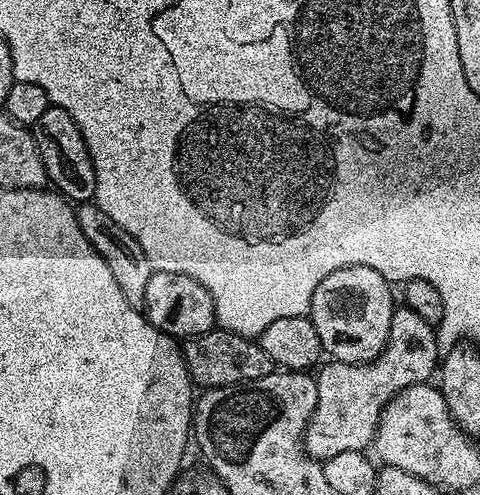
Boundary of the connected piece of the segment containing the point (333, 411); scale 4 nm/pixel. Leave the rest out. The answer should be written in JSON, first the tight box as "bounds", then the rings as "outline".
{"bounds":[304,305,442,464],"outline":[[[397,305],[392,312],[388,343],[373,362],[328,360],[319,367],[320,374],[315,375],[318,404],[304,433],[304,451],[307,452],[308,457],[315,458],[317,462],[323,464],[329,458],[340,455],[341,452],[367,451],[376,441],[376,429],[386,404],[390,404],[390,400],[394,400],[394,396],[398,396],[408,386],[425,385],[431,379],[428,377],[431,374],[433,377],[437,373],[441,358],[442,347],[436,340],[433,323],[425,318],[419,309],[411,310],[408,306]]]}

